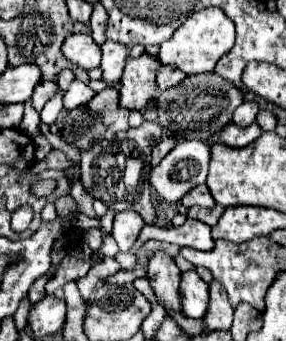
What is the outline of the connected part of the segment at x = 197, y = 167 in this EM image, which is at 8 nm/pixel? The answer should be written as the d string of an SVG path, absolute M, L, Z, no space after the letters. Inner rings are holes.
M202 141L178 143L150 173L158 195L170 203L180 201L192 187L206 183L210 147Z

